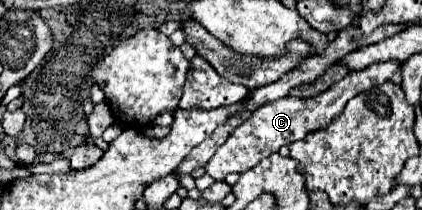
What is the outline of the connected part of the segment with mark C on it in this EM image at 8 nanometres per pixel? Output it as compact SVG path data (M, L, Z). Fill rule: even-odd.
M389 59L389 61L381 61L381 63L373 63L361 71L351 71L345 79L341 79L339 83L335 83L333 87L329 87L325 93L313 97L313 99L297 99L297 97L283 97L271 103L261 105L259 109L255 109L255 113L249 117L249 121L243 121L229 137L227 141L215 151L215 155L209 159L209 163L205 165L205 171L215 179L215 181L223 181L225 175L229 173L243 173L249 171L251 167L255 167L261 159L269 157L271 153L279 151L279 147L283 147L285 143L293 143L297 139L303 139L307 133L317 131L317 129L325 129L327 125L331 125L333 119L337 119L347 101L351 97L355 97L357 93L363 93L367 89L379 87L385 81L391 79L391 75L401 67L399 61Z

